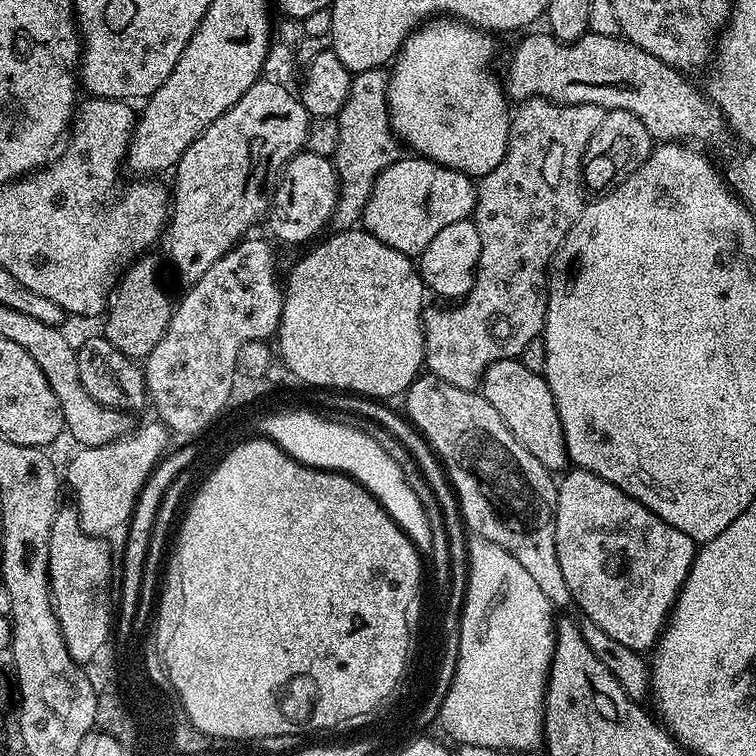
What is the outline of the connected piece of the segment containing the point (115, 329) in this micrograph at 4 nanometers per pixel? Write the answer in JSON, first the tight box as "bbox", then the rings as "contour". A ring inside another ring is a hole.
{"bbox":[102,254,174,358],"contour":[[[144,254],[139,257],[121,275],[103,317],[102,334],[113,344],[122,350],[122,354],[133,358],[143,358],[162,342],[162,334],[170,326],[174,300],[168,297],[164,284],[160,281],[160,264],[152,257],[152,254]]]}

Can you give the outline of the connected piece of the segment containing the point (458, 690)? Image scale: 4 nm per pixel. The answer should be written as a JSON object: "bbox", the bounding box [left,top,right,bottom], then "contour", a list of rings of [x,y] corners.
{"bbox":[438,538,556,752],"contour":[[[472,538],[468,541],[468,593],[460,616],[458,655],[449,692],[441,702],[438,724],[457,745],[486,746],[512,752],[539,749],[544,743],[544,689],[556,645],[554,609],[530,573],[494,542]]]}

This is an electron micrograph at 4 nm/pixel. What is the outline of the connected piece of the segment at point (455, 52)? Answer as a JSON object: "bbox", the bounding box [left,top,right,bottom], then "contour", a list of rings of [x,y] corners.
{"bbox":[388,18,510,178],"contour":[[[433,18],[406,38],[396,53],[388,76],[388,118],[397,140],[412,147],[415,155],[433,160],[479,178],[490,174],[508,149],[510,105],[505,85],[488,67],[496,56],[496,44],[491,35],[455,18]]]}

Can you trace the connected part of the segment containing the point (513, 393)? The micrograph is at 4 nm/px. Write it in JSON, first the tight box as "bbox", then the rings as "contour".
{"bbox":[482,358,569,474],"contour":[[[519,358],[494,362],[484,375],[482,394],[490,406],[502,414],[502,422],[510,426],[510,434],[514,434],[514,438],[518,438],[518,442],[522,442],[522,446],[526,446],[526,450],[530,450],[530,454],[534,454],[534,458],[538,458],[549,472],[560,474],[569,467],[568,447],[558,418],[558,406],[554,406],[554,394],[550,394],[548,381],[541,373],[526,370]]]}

